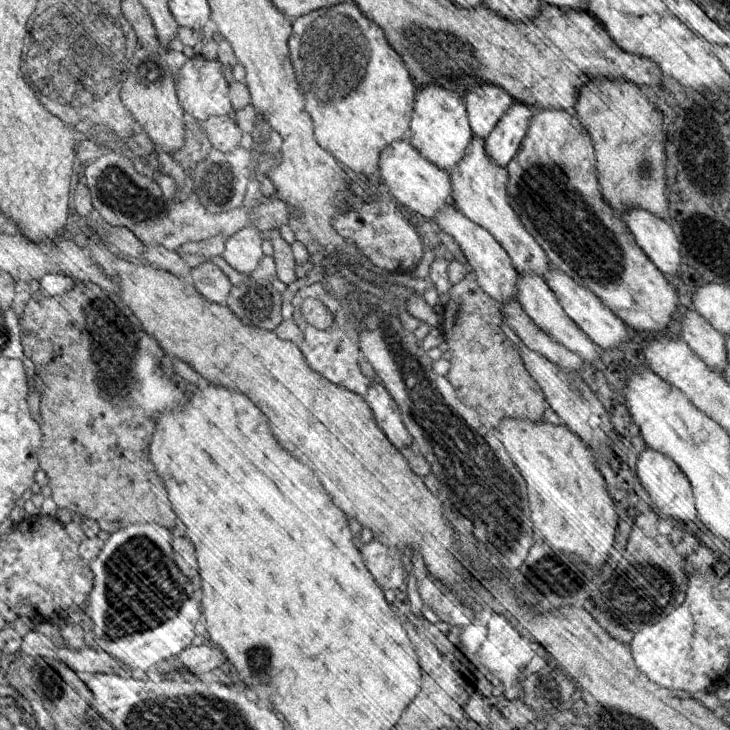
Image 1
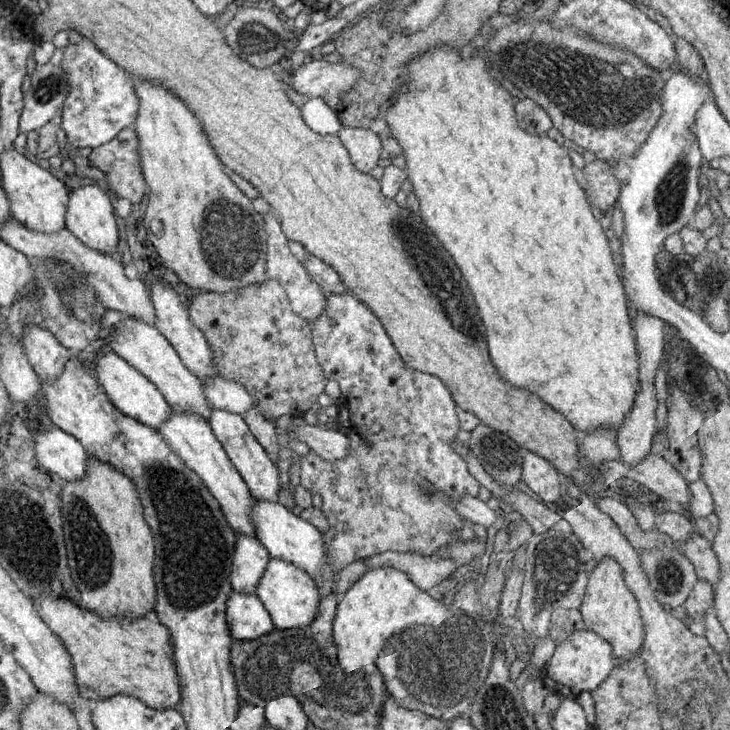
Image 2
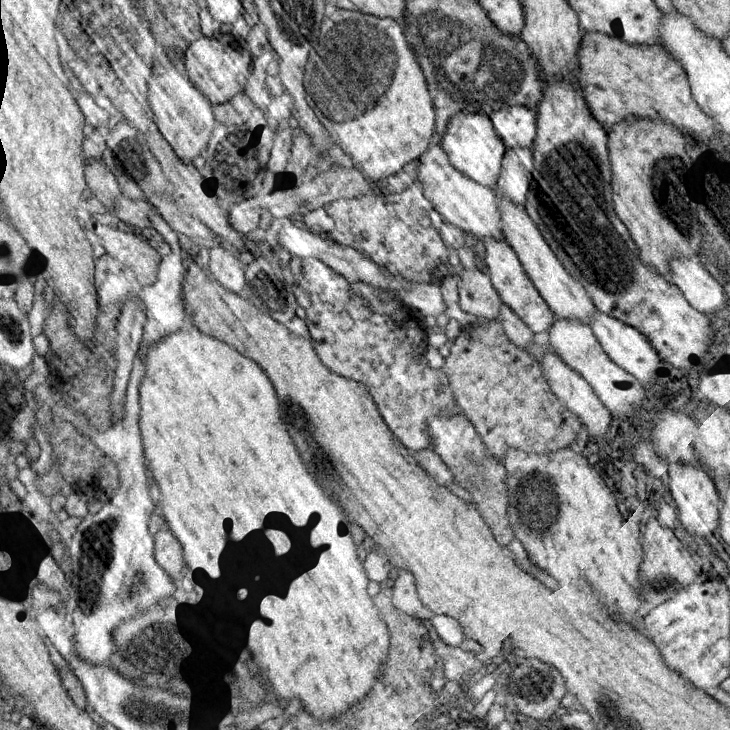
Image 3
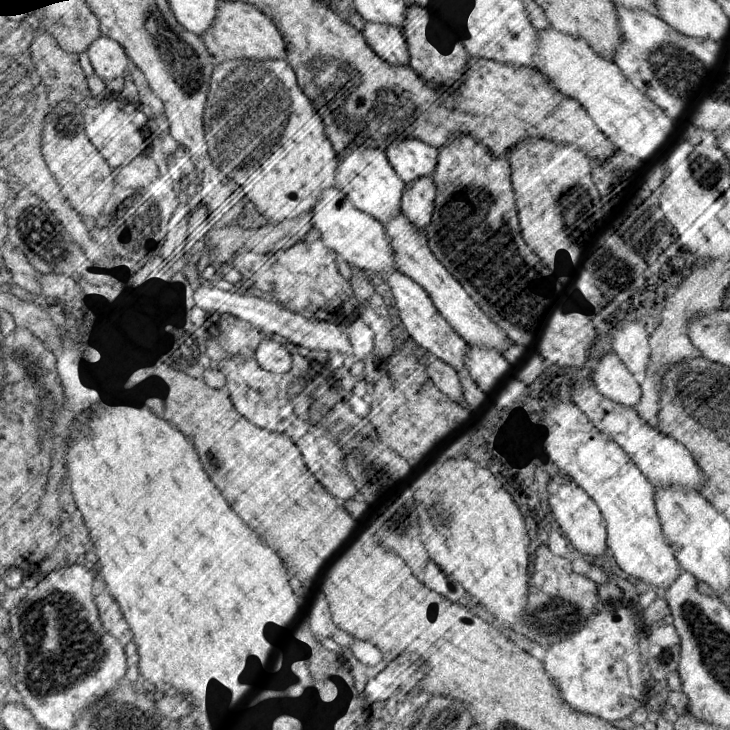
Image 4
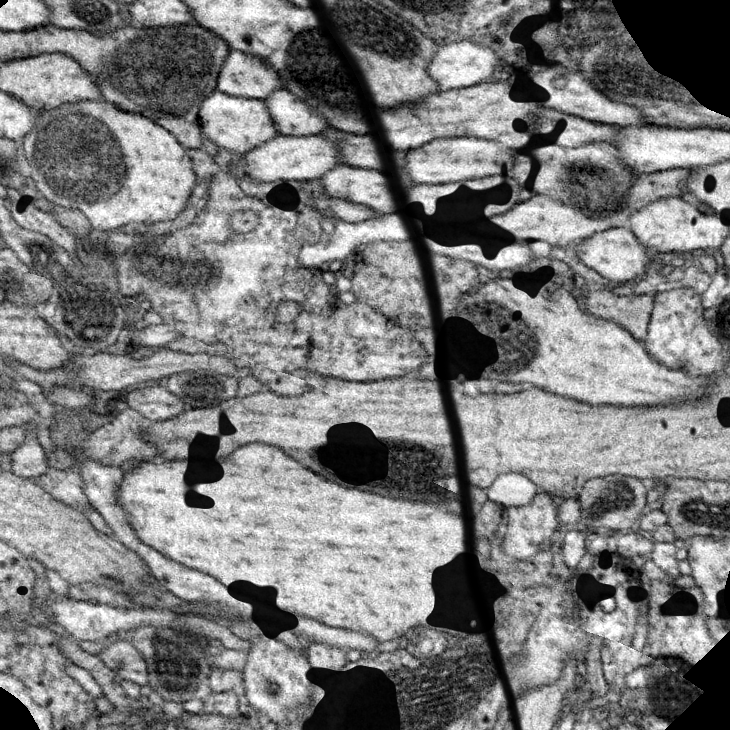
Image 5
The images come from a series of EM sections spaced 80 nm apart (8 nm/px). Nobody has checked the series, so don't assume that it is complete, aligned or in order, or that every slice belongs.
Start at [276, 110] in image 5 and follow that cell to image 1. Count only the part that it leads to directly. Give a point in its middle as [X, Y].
[504, 141]

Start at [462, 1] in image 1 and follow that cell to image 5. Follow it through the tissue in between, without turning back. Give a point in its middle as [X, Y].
[156, 10]

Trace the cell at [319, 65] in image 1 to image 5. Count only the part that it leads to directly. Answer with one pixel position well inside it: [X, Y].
[119, 168]

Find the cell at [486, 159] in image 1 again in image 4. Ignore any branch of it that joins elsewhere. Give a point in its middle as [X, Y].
[413, 256]

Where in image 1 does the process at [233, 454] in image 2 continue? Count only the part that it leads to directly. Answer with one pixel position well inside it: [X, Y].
[497, 274]

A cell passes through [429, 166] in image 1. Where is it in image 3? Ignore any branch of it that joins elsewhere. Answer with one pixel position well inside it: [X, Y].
[466, 204]

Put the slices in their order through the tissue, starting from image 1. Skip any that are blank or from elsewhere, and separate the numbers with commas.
1, 4, 3, 2, 5

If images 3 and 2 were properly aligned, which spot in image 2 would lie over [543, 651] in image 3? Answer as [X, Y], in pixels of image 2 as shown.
[245, 76]

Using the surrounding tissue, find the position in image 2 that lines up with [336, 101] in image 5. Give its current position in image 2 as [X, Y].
[205, 534]

